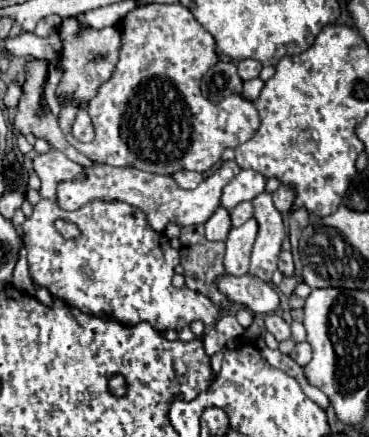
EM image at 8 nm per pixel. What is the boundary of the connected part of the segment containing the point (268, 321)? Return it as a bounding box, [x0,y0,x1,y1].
[265,314,291,342]

